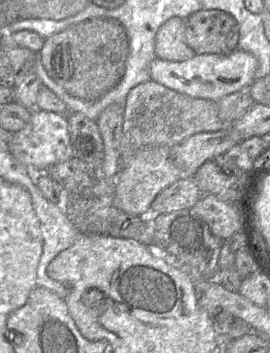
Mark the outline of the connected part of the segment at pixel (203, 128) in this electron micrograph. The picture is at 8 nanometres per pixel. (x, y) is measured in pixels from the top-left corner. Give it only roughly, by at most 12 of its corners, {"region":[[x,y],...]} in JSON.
{"region":[[152,80],[123,104],[121,169],[144,147],[226,126],[216,102]]}

